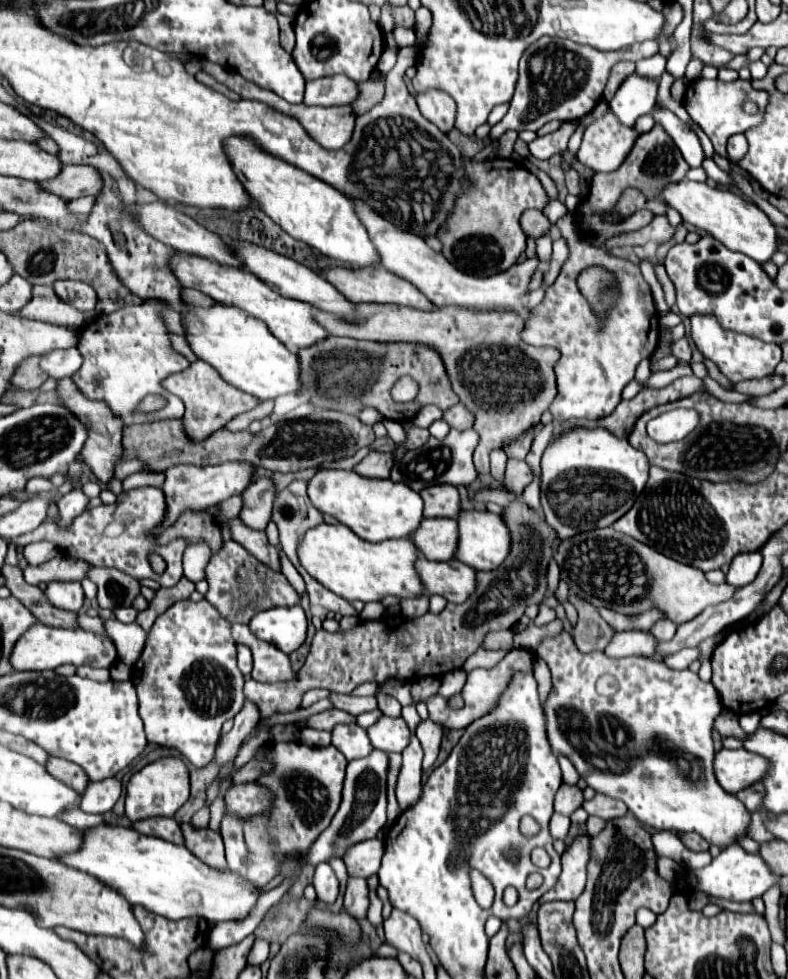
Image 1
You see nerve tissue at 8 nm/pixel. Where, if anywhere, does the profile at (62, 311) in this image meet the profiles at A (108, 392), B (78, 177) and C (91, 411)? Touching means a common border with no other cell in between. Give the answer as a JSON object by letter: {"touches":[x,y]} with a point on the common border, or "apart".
{"A":{"touches":[86,322]},"B":"apart","C":"apart"}

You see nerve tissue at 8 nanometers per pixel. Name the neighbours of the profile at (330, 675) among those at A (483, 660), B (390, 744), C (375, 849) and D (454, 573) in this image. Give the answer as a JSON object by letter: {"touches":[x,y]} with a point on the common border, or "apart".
{"A":{"touches":[470,656]},"B":"apart","C":"apart","D":{"touches":[471,595]}}

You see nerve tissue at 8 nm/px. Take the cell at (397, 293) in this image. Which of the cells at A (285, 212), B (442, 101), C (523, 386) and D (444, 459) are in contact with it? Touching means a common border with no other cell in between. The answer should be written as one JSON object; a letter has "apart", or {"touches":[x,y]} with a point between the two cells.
{"A":{"touches":[362,268]},"B":"apart","C":{"touches":[395,304]},"D":"apart"}

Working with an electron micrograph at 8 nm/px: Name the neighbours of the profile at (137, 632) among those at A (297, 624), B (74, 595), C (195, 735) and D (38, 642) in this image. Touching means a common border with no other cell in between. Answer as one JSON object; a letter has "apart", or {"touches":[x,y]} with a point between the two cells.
{"A":"apart","B":"apart","C":{"touches":[144,644]},"D":{"touches":[113,642]}}

